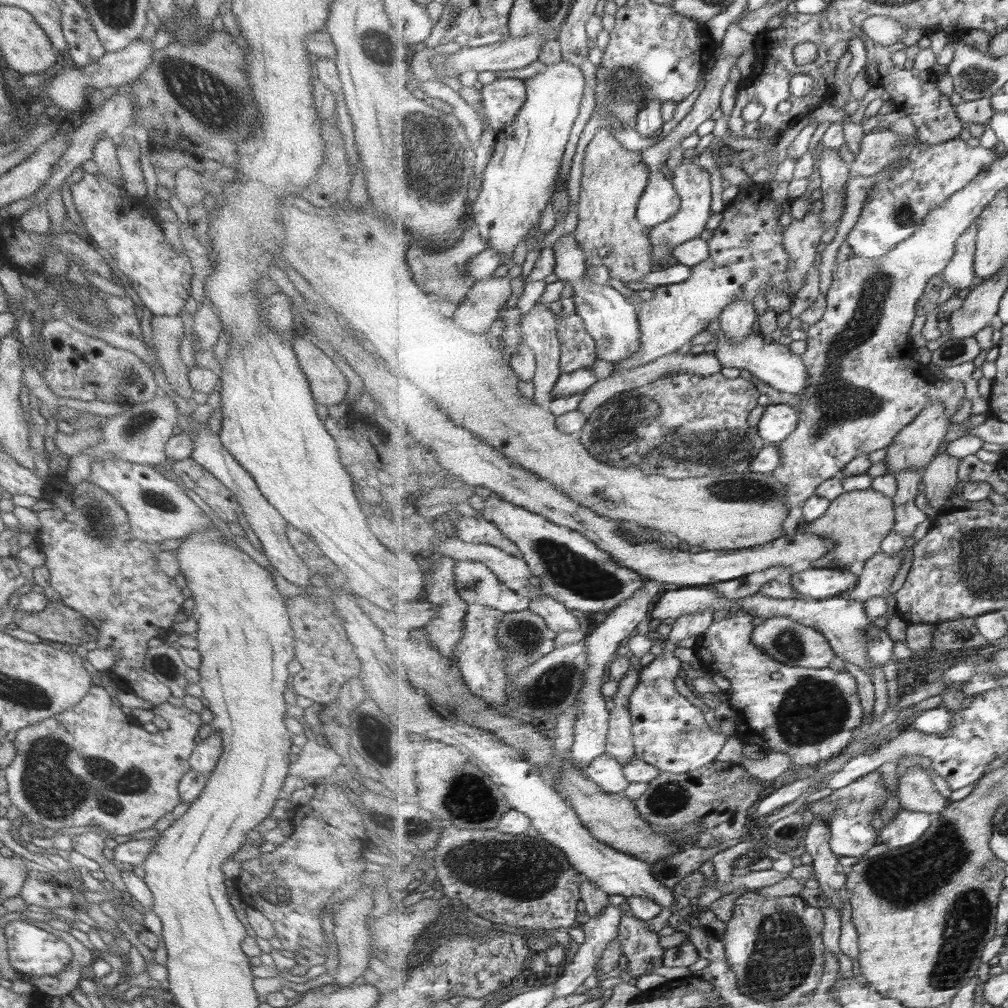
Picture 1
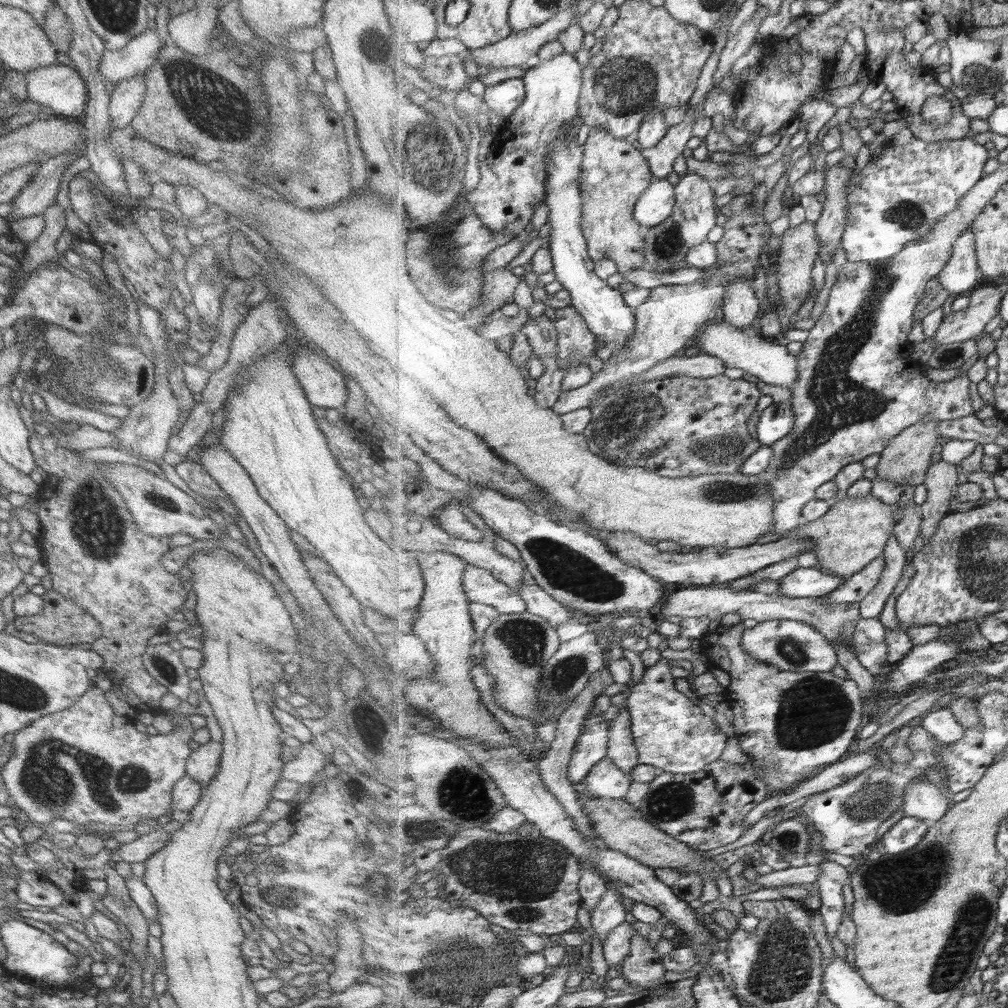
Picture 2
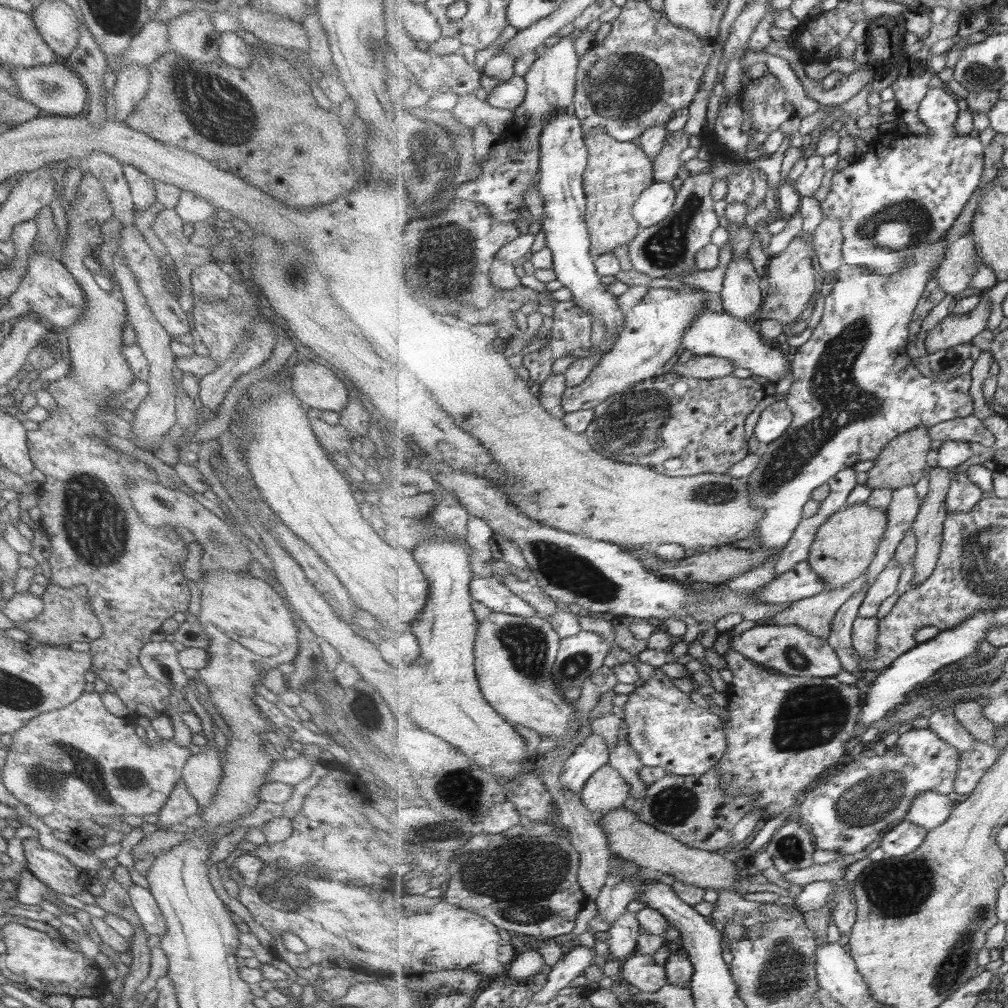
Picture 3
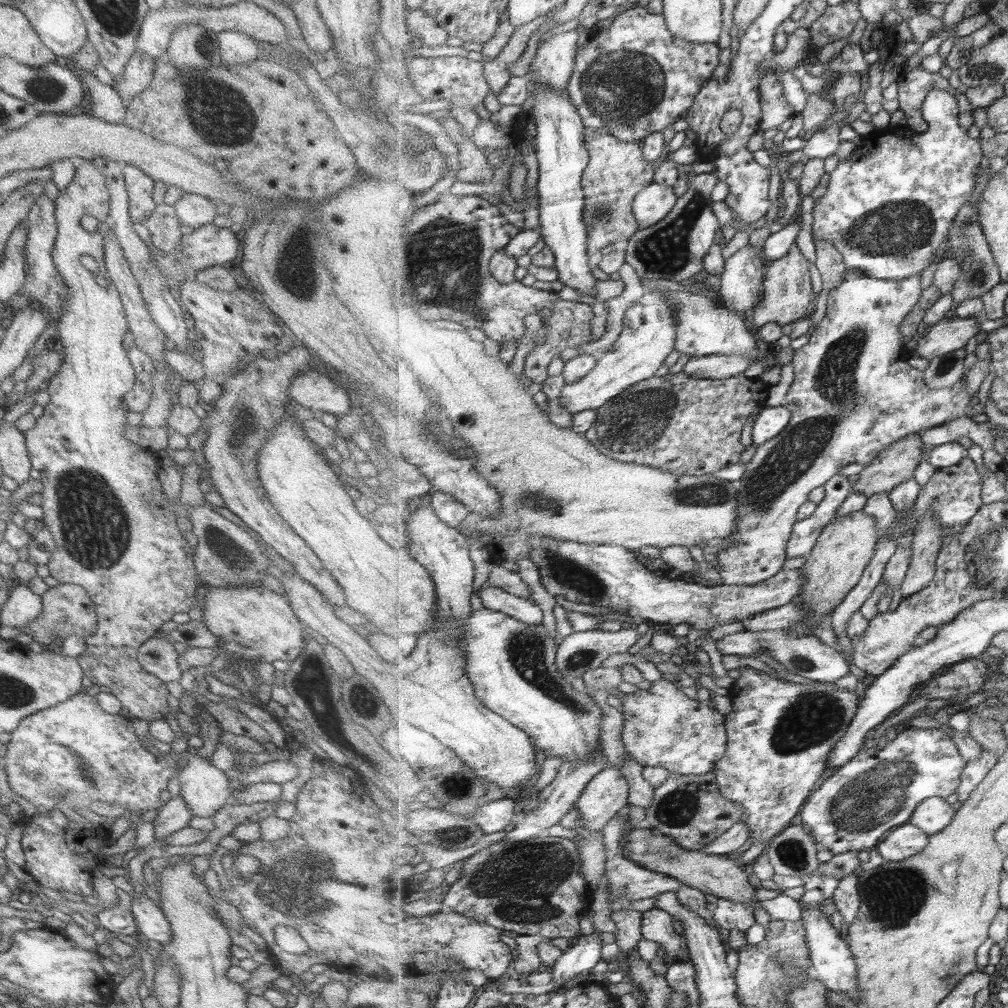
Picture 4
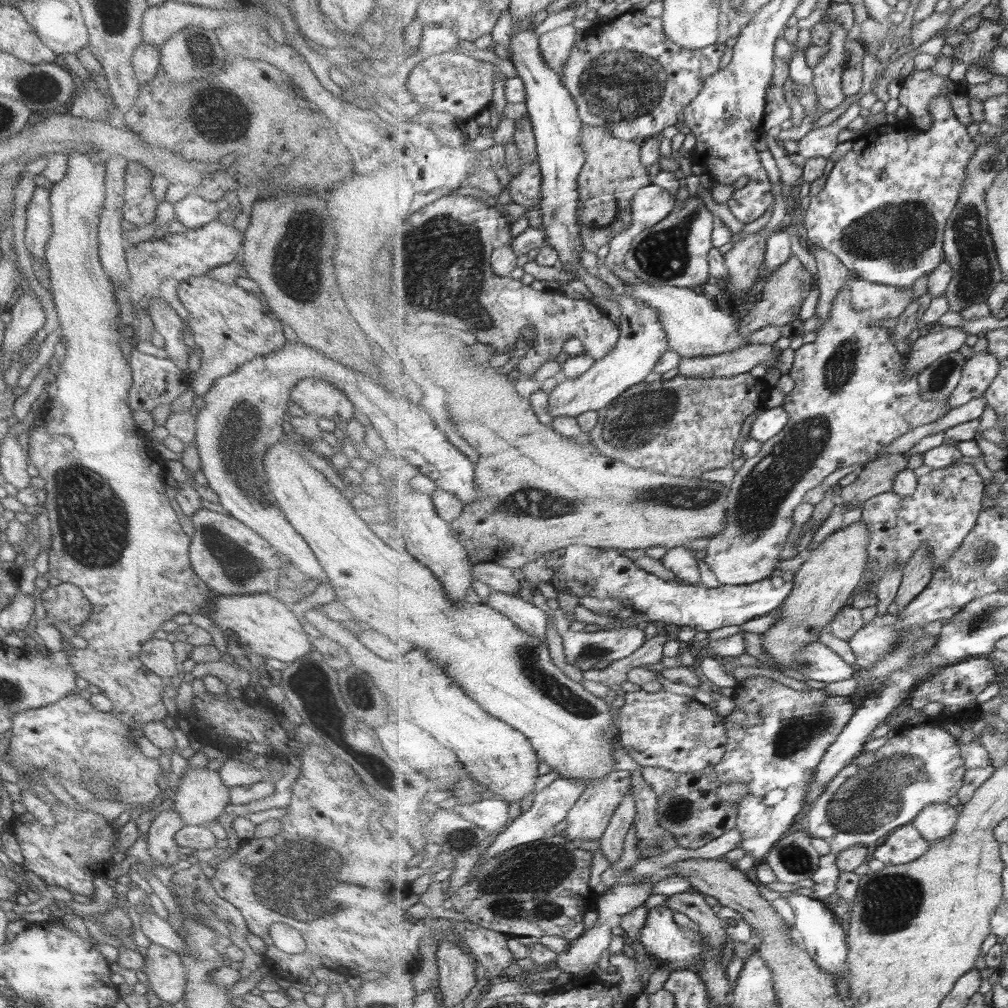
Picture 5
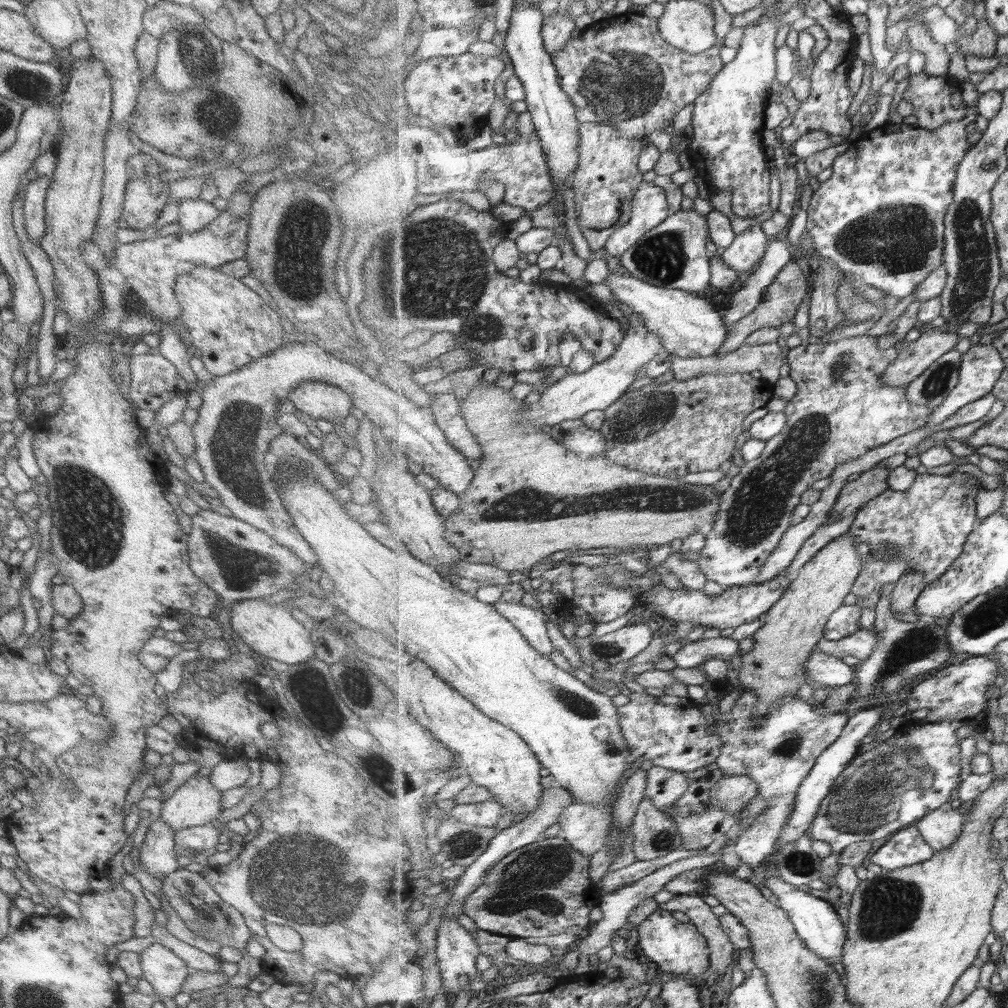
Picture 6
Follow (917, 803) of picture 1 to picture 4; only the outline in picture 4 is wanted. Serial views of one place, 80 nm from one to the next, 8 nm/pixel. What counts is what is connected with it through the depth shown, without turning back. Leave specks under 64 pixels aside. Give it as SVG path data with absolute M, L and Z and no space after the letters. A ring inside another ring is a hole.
M931 797L917 805L910 822L931 836L945 830L953 822L955 813L953 803L941 797Z

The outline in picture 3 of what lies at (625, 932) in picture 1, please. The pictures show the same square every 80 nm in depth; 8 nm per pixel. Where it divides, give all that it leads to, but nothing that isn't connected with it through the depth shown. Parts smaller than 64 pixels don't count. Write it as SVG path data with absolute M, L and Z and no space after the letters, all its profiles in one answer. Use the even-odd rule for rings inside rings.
M641 950L624 961L620 979L650 993L657 992L670 983L666 968L659 966L653 956L645 956Z

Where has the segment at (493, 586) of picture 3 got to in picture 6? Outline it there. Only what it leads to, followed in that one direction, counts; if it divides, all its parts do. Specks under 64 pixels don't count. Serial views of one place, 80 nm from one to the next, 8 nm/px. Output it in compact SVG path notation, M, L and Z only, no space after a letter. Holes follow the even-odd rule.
M501 599L497 600L494 605L505 618L510 619L528 638L531 646L540 650L547 658L551 658L551 652L553 652L555 646L549 638L547 624L545 624L547 617L541 609L525 606L521 603L505 602Z

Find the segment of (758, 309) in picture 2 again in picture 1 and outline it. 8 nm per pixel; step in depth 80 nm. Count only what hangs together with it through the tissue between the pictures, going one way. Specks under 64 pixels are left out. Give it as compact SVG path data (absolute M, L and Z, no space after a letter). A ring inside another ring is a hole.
M739 300L727 306L720 316L721 331L730 342L745 340L757 331L757 310L751 300Z

